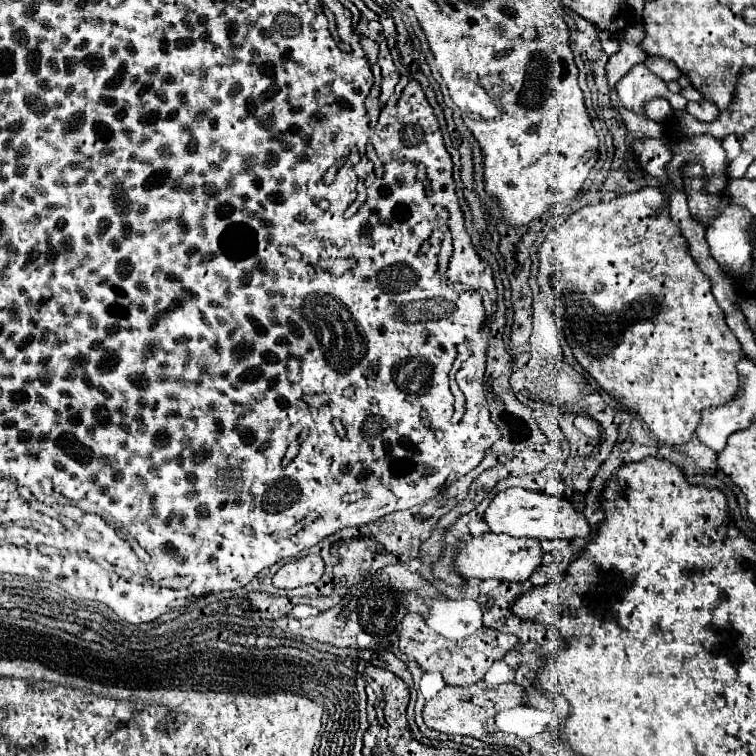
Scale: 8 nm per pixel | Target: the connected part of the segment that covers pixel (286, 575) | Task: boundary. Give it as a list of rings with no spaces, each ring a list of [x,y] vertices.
[[[305,555],[297,561],[283,565],[275,577],[273,585],[279,589],[297,589],[319,581],[323,575],[323,559],[319,555]]]

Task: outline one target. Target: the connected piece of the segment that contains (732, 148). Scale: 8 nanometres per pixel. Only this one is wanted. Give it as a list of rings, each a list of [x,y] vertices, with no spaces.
[[[729,135],[723,139],[723,149],[725,149],[725,155],[727,155],[727,163],[731,163],[739,153],[741,153],[741,137],[739,135]]]

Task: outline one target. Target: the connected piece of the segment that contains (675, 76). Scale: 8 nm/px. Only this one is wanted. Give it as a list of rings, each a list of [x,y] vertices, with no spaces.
[[[647,57],[645,65],[666,84],[673,80],[678,80],[681,76],[681,72],[674,63],[666,59],[661,59],[660,57]]]

